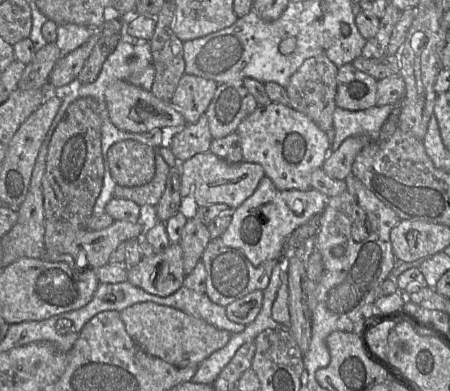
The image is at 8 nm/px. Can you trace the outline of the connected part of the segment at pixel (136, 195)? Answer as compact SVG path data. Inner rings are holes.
M155 148L155 175L153 179L141 186L124 187L116 184L114 197L131 200L139 206L152 205L157 206L166 187L166 181L170 172L170 166Z

